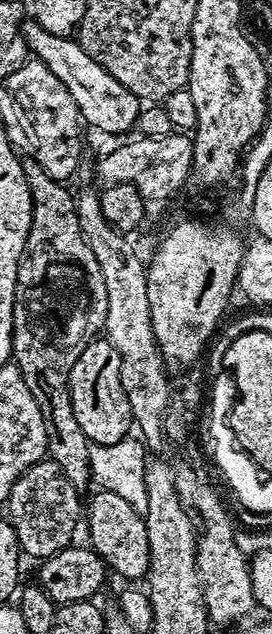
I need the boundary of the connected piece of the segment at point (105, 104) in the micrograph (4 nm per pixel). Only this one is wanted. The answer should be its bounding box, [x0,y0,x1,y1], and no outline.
[21,21,143,135]

